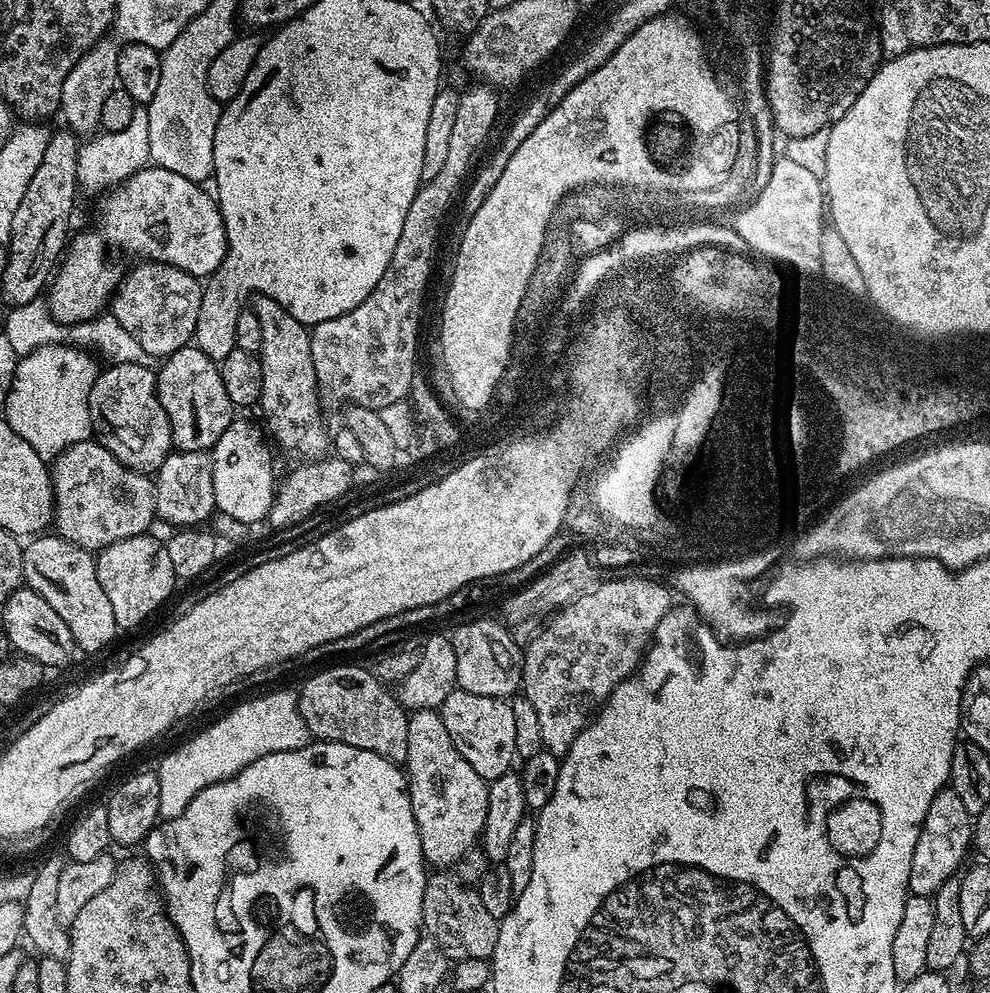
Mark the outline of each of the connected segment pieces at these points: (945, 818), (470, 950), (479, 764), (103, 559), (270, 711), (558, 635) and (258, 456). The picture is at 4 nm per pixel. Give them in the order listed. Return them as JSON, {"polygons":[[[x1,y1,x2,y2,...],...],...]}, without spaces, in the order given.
{"polygons":[[[945,786,930,802,930,810,926,810,926,818,920,825,918,846,914,846,914,858,910,862,910,878,908,891,914,896,933,897,950,877,957,875,960,863,964,860,968,848,974,844,974,818,966,810,964,803,954,794,951,786]],[[436,870,431,873,424,887,424,901,422,902,424,911,424,928,430,930,431,935,442,946,442,950,449,958,449,961,465,960,466,958,478,958,488,960,492,955,494,946,498,942,498,930,501,925,486,911,486,906,482,906,482,898,475,887,463,884,459,876,452,870]],[[455,688,438,709,458,754,478,770,478,774,489,782,506,774,513,767,512,760,517,759,514,746,514,710,507,699,486,698,486,694,470,694,461,688]],[[152,534,126,538,122,542,114,542,110,546,100,549,96,556,98,582,102,582,102,590,114,609,114,622,117,629,136,628,147,616,152,616,172,596,172,591,178,585,178,577,174,574,174,565,170,562,170,554,163,543,160,544]],[[280,688,277,692,268,692,265,696,256,696,253,700,244,700,237,708,232,708,221,720,213,722,209,728,201,730,197,736,189,738,185,744,177,746,173,752,168,752,160,760,160,768,155,769,158,778,158,810,161,817,167,812,174,815,182,814,186,806,202,790,206,790,211,784,217,784,238,775,250,762,262,758,266,754,278,754,286,750,298,750,305,748,310,742,308,723,304,721,300,713,300,702,295,691,288,688]],[[644,574,621,575,612,582,606,582,605,588,601,588,598,593,584,597,575,607,568,608,548,632,539,636,531,650,523,649,522,695,538,714,543,751,552,752,561,758,567,756,570,746,574,746,574,738,582,734,582,730,588,727,596,713,604,707,608,695,639,668,648,645,652,643,652,635,658,630,658,622,662,622,664,615,674,606,673,593,667,587,664,589,660,582,659,579,649,578]],[[234,418,210,452,216,509,247,526,263,523,275,500,276,477,271,443,263,427,257,424]]]}

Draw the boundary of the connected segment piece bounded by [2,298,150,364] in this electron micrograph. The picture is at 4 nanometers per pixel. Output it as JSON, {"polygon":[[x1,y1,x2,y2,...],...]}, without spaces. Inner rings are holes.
{"polygon":[[37,298,19,304,11,309,12,312,4,320,2,335,8,339,10,346,16,352,17,357,24,357,38,347,47,344,62,344,67,342,77,348,85,349,97,357,105,356,105,361,113,364,148,364,150,357,133,336,117,322,111,314,101,314,94,320,84,320,81,324,59,324,50,314,47,303]]}

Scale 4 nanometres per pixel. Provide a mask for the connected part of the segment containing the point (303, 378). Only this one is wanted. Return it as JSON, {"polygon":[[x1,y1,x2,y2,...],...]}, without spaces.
{"polygon":[[253,295,250,307,258,314,258,322,262,325,262,346,258,353,262,366,262,394,258,408,264,411,263,423,271,439,286,451,301,456,301,461,323,460,330,452,330,428,328,432,320,413,322,397,314,374,314,358,310,354,309,329,285,310,283,304,274,302,269,296]]}

